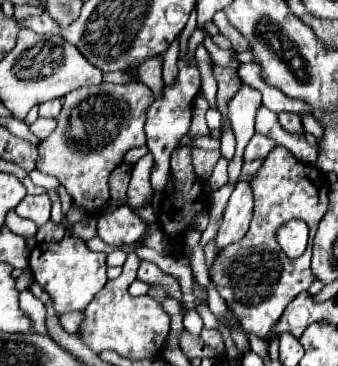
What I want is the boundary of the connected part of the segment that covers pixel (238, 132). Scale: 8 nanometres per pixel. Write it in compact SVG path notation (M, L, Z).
M241 84L234 98L228 103L228 117L231 128L235 132L236 148L233 160L229 162L229 182L233 184L241 176L241 166L243 166L243 150L255 134L255 112L257 106L262 104L262 96L259 90Z

